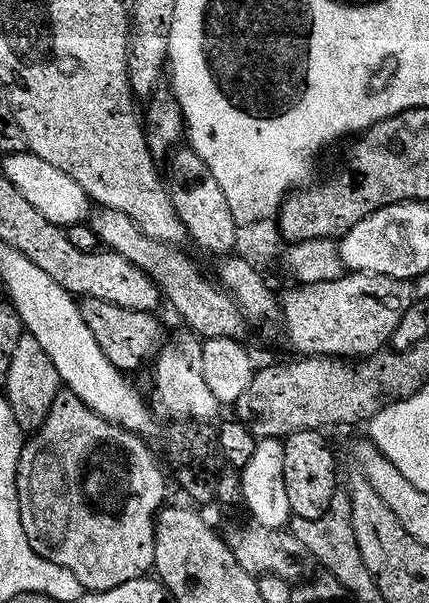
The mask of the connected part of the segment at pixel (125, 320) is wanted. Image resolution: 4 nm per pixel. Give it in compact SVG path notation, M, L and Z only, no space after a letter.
M81 298L79 303L83 321L95 336L95 341L103 350L103 355L107 356L111 364L122 372L139 369L149 357L150 361L162 349L166 341L156 313L123 308L119 304L111 304L107 300L98 298Z

